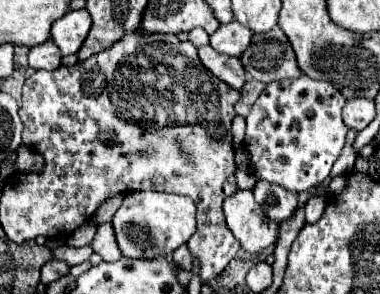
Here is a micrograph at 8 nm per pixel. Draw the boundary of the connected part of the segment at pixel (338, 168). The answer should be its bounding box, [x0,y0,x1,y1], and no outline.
[330,129,357,177]

